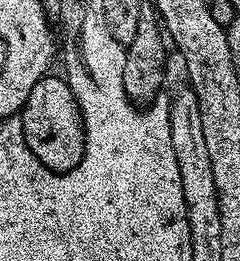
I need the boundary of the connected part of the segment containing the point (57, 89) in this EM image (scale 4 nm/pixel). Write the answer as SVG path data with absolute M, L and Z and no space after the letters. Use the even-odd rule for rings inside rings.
M54 75L42 76L40 82L32 86L20 115L26 145L28 150L32 150L35 160L53 172L67 172L77 166L84 154L86 131L73 87Z

